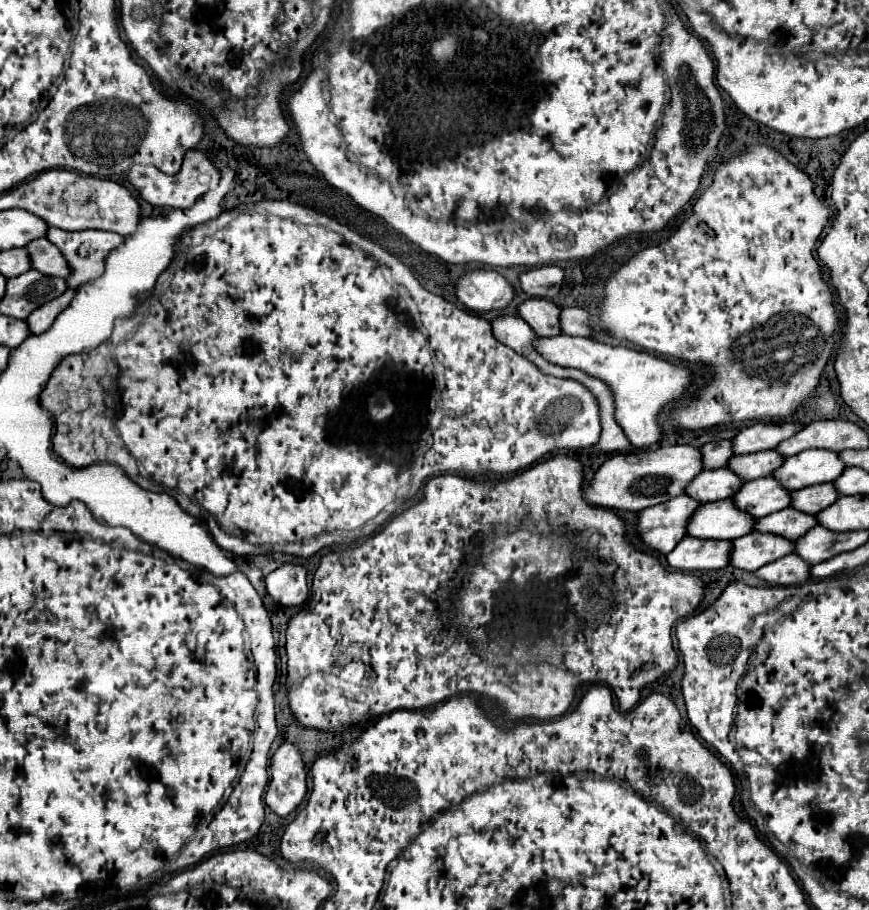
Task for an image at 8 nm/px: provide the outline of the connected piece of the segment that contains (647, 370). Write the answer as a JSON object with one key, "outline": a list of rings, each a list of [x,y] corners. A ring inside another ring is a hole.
{"outline":[[[567,334],[559,338],[537,338],[535,346],[543,358],[551,360],[553,364],[581,368],[609,384],[617,404],[615,418],[631,444],[639,450],[651,448],[663,440],[663,430],[659,426],[661,410],[685,398],[693,386],[693,372],[687,366],[667,362],[649,352],[639,352],[625,346],[609,346],[591,338],[577,338]]]}

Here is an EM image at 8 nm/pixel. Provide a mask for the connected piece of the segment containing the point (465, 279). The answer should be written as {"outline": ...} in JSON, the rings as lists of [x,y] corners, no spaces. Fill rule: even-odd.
{"outline":[[[473,270],[459,278],[457,298],[473,312],[505,310],[515,298],[515,288],[495,270]]]}

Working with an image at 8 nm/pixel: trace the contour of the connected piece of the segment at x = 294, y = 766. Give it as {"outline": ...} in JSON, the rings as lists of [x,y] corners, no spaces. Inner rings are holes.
{"outline":[[[285,742],[271,758],[271,782],[265,802],[277,816],[287,816],[303,802],[305,794],[307,784],[302,757],[293,744]]]}

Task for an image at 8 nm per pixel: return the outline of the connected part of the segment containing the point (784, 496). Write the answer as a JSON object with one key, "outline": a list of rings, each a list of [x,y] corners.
{"outline":[[[765,476],[745,482],[743,490],[739,490],[733,500],[739,510],[763,518],[775,510],[787,508],[791,504],[791,492],[775,476]]]}

